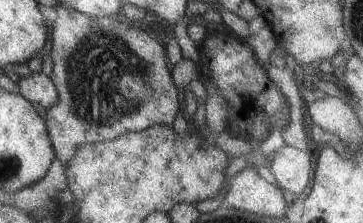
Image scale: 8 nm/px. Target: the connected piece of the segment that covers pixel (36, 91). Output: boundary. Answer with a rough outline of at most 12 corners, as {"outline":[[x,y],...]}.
{"outline":[[43,72],[20,77],[21,96],[44,110],[58,102],[52,78]]}

